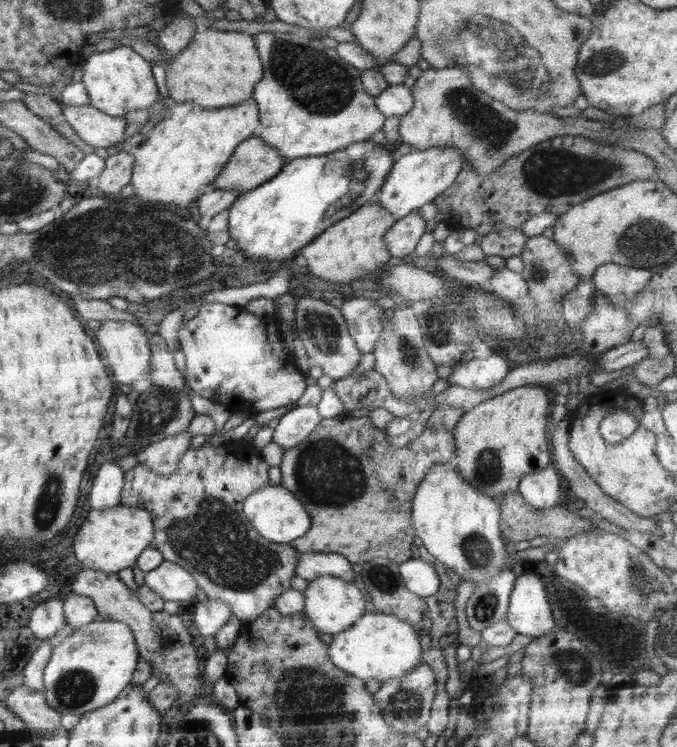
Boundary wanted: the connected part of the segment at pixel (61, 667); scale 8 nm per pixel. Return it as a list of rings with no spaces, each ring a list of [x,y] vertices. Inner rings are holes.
[[[90,622],[54,646],[52,657],[44,669],[46,702],[60,715],[72,712],[80,716],[101,709],[130,684],[139,658],[134,633],[124,622]]]

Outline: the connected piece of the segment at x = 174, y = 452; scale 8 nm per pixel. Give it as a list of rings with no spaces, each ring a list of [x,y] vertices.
[[[186,430],[143,448],[136,454],[138,464],[168,476],[176,470],[182,455],[189,449],[191,436]]]

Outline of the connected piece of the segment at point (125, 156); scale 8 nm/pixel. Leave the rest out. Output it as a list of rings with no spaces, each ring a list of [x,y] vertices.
[[[126,151],[110,155],[104,162],[104,171],[97,177],[94,191],[105,196],[119,196],[124,186],[130,185],[134,156]]]

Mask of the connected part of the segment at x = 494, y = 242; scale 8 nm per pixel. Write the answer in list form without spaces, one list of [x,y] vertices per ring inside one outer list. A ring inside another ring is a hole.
[[[502,229],[492,232],[478,242],[485,256],[518,256],[529,238],[520,229]]]

